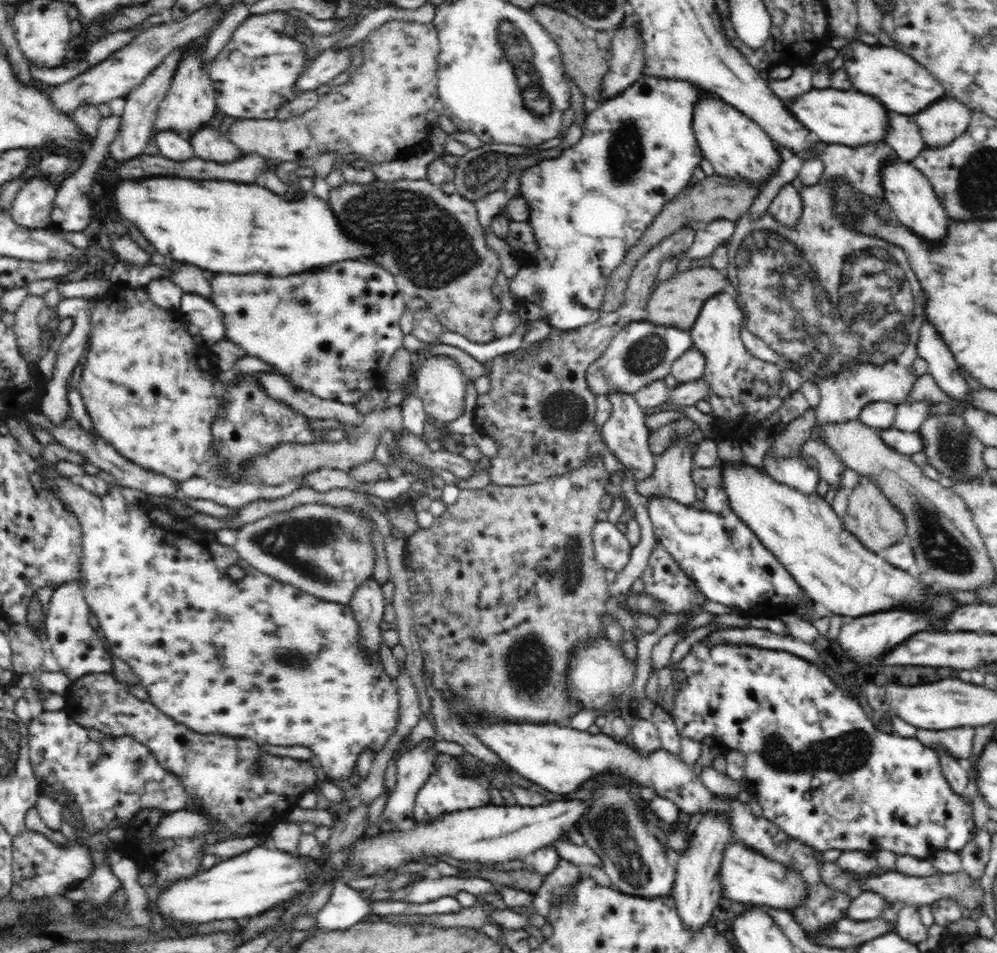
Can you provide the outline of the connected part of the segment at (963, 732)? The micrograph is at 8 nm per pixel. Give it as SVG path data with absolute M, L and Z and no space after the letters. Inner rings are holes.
M958 726L937 731L917 728L915 736L923 745L931 749L943 748L946 752L951 752L954 758L967 763L973 751L975 727Z

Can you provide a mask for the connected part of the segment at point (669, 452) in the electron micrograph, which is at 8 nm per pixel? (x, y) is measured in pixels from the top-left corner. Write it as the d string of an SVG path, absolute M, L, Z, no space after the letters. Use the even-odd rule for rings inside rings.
M678 436L662 454L655 456L654 474L638 481L636 491L647 499L665 496L691 506L697 499L692 457L691 443Z

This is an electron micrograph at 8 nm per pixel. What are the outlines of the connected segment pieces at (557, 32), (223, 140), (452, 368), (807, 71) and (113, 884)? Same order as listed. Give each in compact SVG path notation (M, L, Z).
M536 4L531 12L559 46L565 72L573 78L581 92L586 96L588 94L599 95L600 82L602 82L604 74L609 72L609 58L595 41L593 31L586 28L577 18L547 4Z
M205 127L193 133L188 138L193 151L198 158L210 160L210 162L234 162L242 154L234 143L228 140L228 135L222 134L219 130Z
M430 355L418 372L415 394L422 400L427 414L447 424L462 416L469 381L452 358Z
M811 65L795 67L791 76L785 80L773 81L766 73L763 75L770 85L770 90L784 100L794 100L813 89L812 73L815 71Z
M108 861L99 864L98 868L82 884L78 884L74 890L70 889L65 896L76 902L93 902L99 908L109 900L110 895L124 885L112 872Z

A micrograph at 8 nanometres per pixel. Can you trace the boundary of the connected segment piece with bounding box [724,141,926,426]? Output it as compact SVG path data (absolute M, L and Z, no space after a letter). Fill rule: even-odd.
M884 141L864 146L827 144L818 158L823 162L829 178L822 176L818 184L804 186L800 190L802 216L792 228L782 226L767 212L762 218L754 220L746 212L735 223L735 230L726 244L728 263L724 273L728 286L724 291L732 295L744 314L744 320L740 323L740 338L746 350L764 362L776 364L782 371L794 370L804 381L812 381L818 386L821 396L816 409L817 424L824 426L858 419L869 403L890 402L898 406L906 402L917 379L912 374L912 366L919 357L918 340L925 319L926 296L922 294L919 281L911 270L908 254L900 246L862 233L836 215L834 191L830 190L828 183L834 176L843 178L849 182L853 192L873 198L879 216L890 221L894 217L884 198L882 166L898 160L898 153Z

